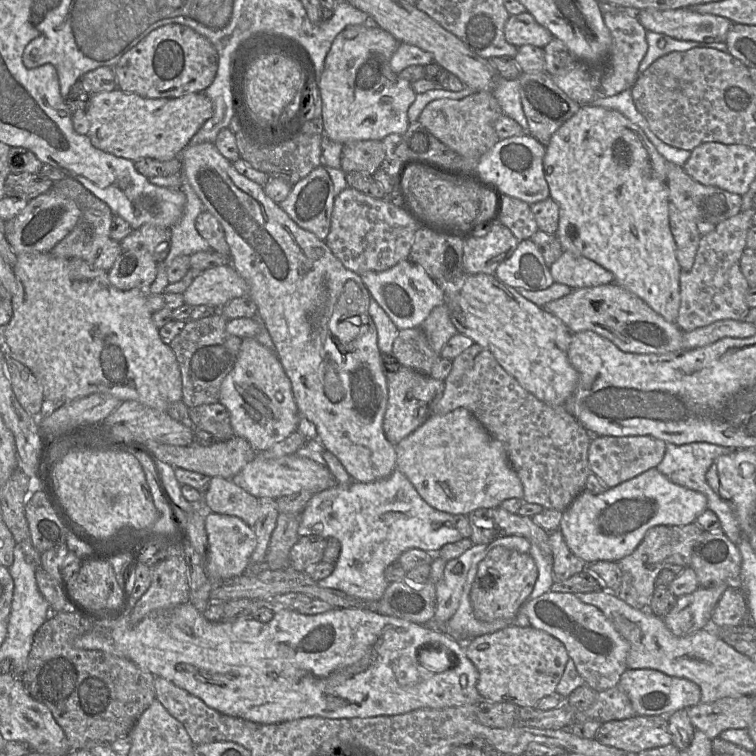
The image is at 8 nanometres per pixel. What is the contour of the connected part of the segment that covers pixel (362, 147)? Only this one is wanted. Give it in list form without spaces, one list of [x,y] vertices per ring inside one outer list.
[[[380,140],[348,141],[343,144],[341,169],[345,173],[361,171],[373,175],[385,158],[385,148]]]

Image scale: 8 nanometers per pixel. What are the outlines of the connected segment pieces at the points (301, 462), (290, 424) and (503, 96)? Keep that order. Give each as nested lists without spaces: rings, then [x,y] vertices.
[[[297,453],[277,459],[267,459],[256,455],[231,480],[258,499],[269,497],[276,500],[300,491],[316,494],[337,484],[326,465],[320,465]]]
[[[255,337],[242,339],[234,367],[221,384],[219,402],[229,411],[234,435],[246,439],[256,453],[271,448],[298,430],[301,415],[295,402],[291,381],[276,352],[260,344]]]
[[[498,77],[492,93],[503,113],[519,123],[525,133],[529,133],[529,124],[521,103],[519,80],[507,80]]]

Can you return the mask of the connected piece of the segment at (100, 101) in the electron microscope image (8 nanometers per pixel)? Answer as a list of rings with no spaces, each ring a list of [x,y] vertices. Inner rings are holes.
[[[120,89],[92,94],[86,109],[92,145],[136,162],[151,158],[169,161],[179,156],[201,126],[213,116],[214,106],[204,92],[178,98],[144,98]]]

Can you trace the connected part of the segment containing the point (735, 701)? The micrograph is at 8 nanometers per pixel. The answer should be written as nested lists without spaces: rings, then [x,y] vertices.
[[[725,697],[710,703],[699,703],[686,711],[694,728],[714,740],[727,729],[747,729],[752,724],[754,697]]]

